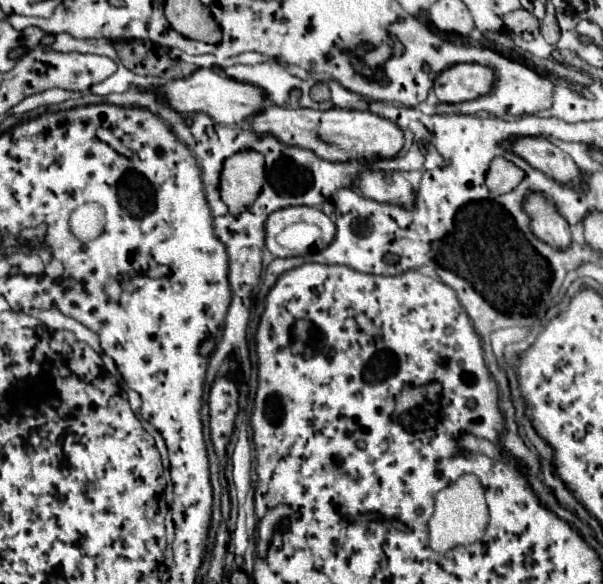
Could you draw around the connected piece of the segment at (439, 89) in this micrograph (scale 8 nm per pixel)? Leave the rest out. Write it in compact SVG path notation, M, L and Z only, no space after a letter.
M455 64L443 70L433 84L433 92L441 102L457 104L487 94L493 86L493 70L481 64Z

